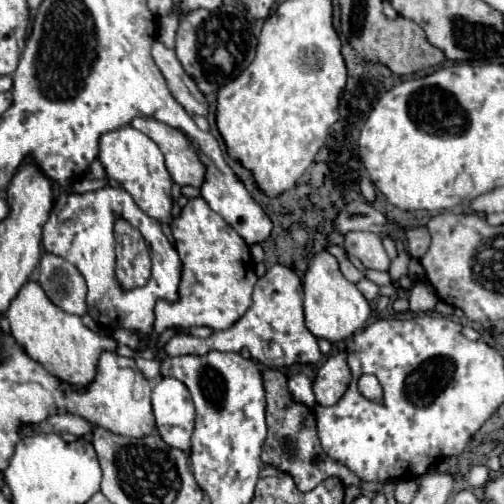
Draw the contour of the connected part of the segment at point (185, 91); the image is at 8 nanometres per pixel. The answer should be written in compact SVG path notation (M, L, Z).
M154 40L152 58L158 64L158 68L162 70L172 96L184 106L184 110L190 116L194 116L194 114L208 116L208 100L198 90L198 86L192 80L192 76L186 74L186 70L182 68L176 52L166 48L166 46L162 46L162 42Z

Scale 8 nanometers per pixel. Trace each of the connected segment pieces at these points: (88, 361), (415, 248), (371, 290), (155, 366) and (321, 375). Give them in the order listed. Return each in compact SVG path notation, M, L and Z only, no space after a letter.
M26 282L22 286L6 312L6 318L10 320L14 340L24 348L24 352L58 380L70 384L72 390L84 390L96 376L100 354L116 350L114 338L100 336L88 330L78 316L58 310L36 282Z
M418 226L418 228L404 228L404 238L408 242L408 250L414 258L422 258L428 252L430 246L430 232L426 226Z
M364 278L364 280L358 282L358 290L364 294L364 298L368 302L372 302L372 300L378 298L378 286L372 280L368 280L368 278Z
M136 358L136 366L142 370L142 374L146 378L158 378L160 376L160 364L162 364L162 360L158 360L158 358L152 358L152 360Z
M340 350L328 356L314 380L314 394L320 406L332 406L342 398L346 386L350 384L350 368L346 362L346 352Z

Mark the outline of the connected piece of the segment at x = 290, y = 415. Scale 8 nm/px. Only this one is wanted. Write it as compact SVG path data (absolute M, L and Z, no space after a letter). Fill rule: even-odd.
M270 368L270 370L264 370L262 378L264 378L264 390L266 390L266 424L268 424L268 438L264 442L262 462L272 464L272 466L280 468L282 472L290 474L300 492L310 492L312 488L316 488L322 480L326 480L330 476L344 478L346 486L360 484L360 478L356 474L350 474L350 470L346 470L346 466L342 466L326 456L326 452L322 450L322 446L318 442L314 414L308 406L292 400L288 386L286 386L284 372Z

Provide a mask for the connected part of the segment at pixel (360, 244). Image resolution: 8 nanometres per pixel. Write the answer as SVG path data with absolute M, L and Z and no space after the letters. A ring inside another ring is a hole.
M350 232L346 234L344 248L348 254L356 256L366 268L386 272L390 266L390 258L382 246L382 238L370 232Z

